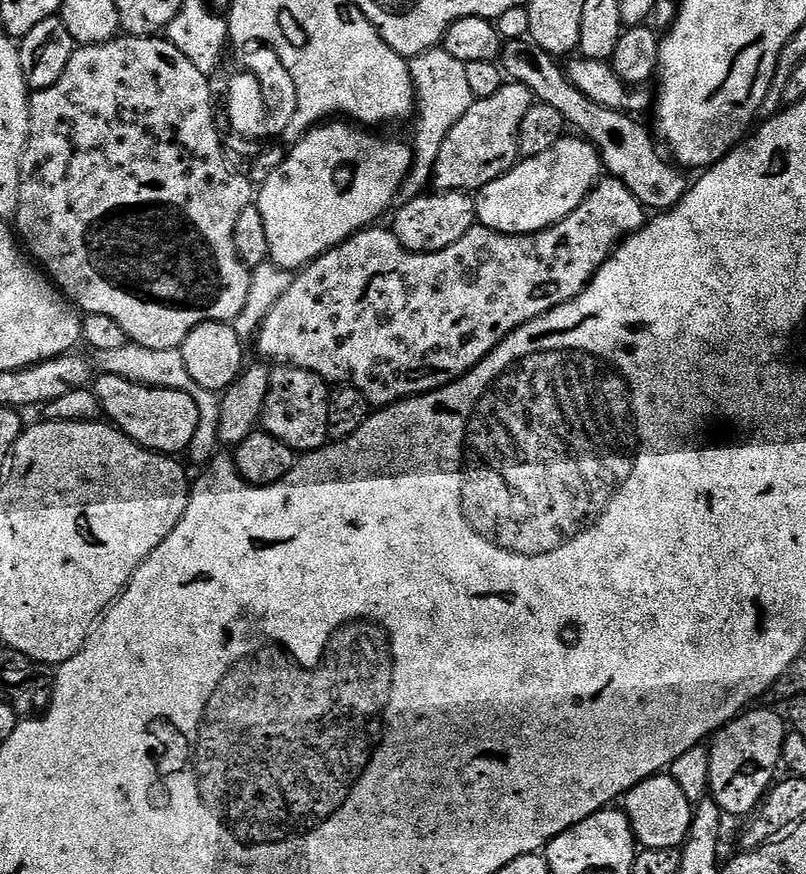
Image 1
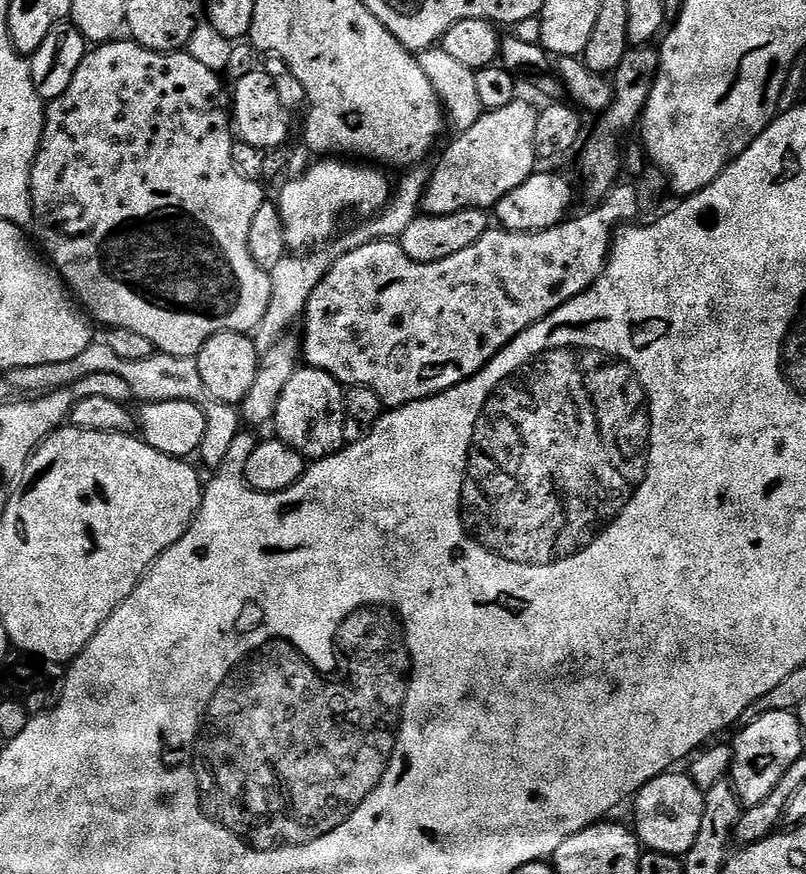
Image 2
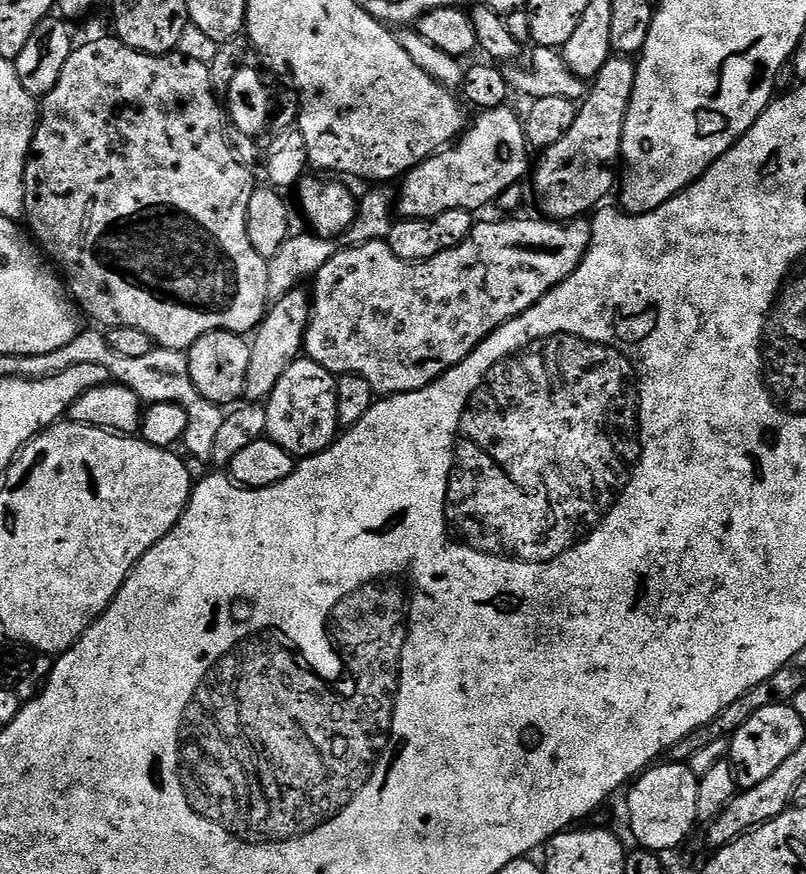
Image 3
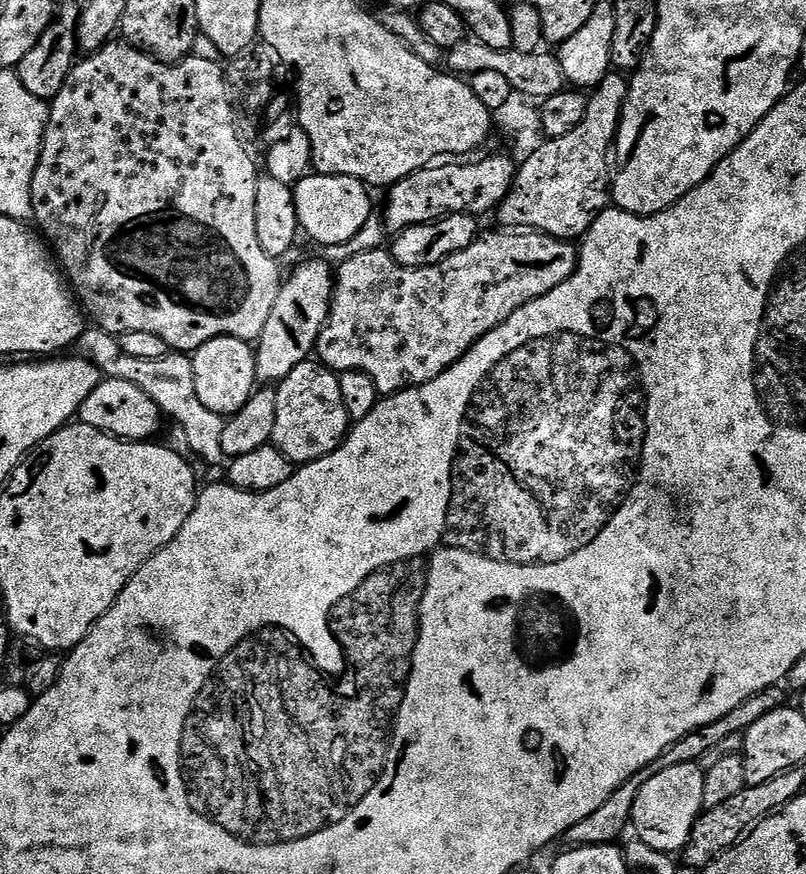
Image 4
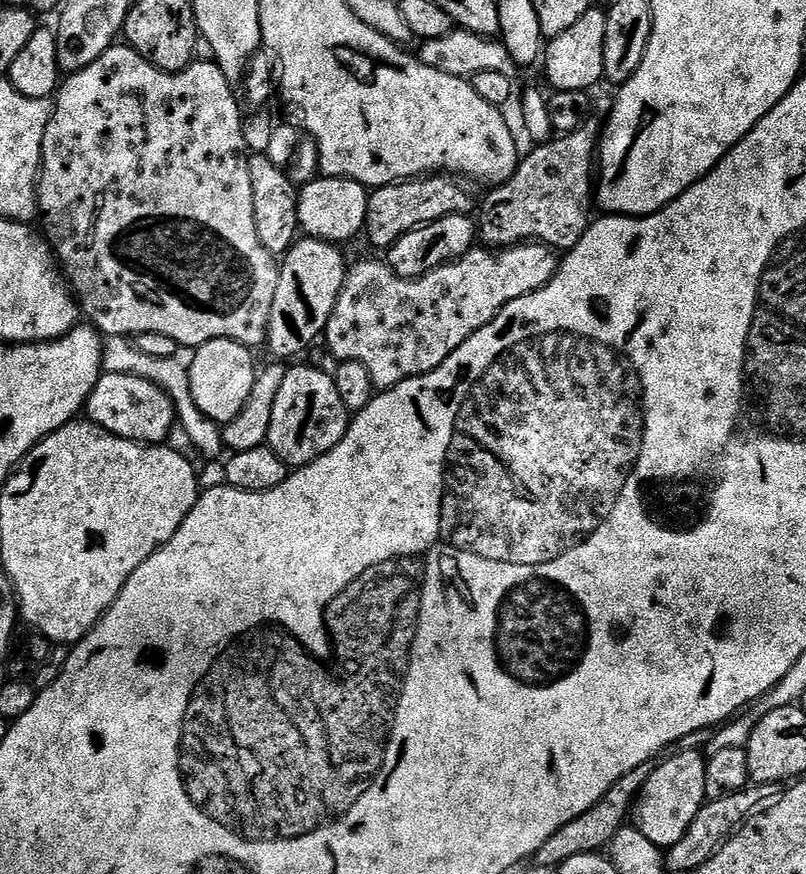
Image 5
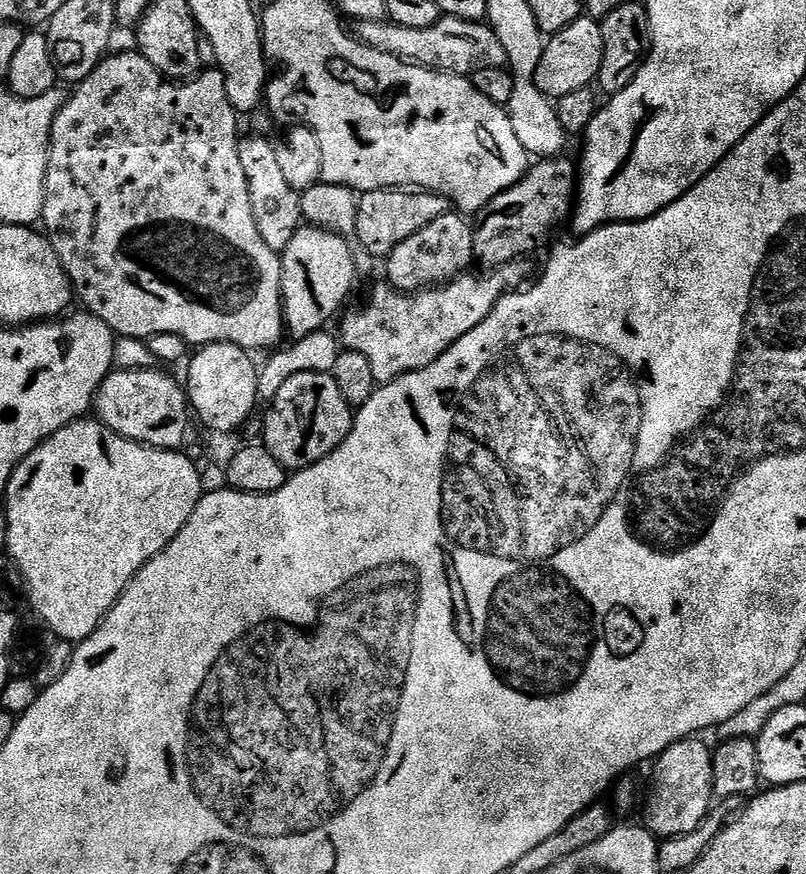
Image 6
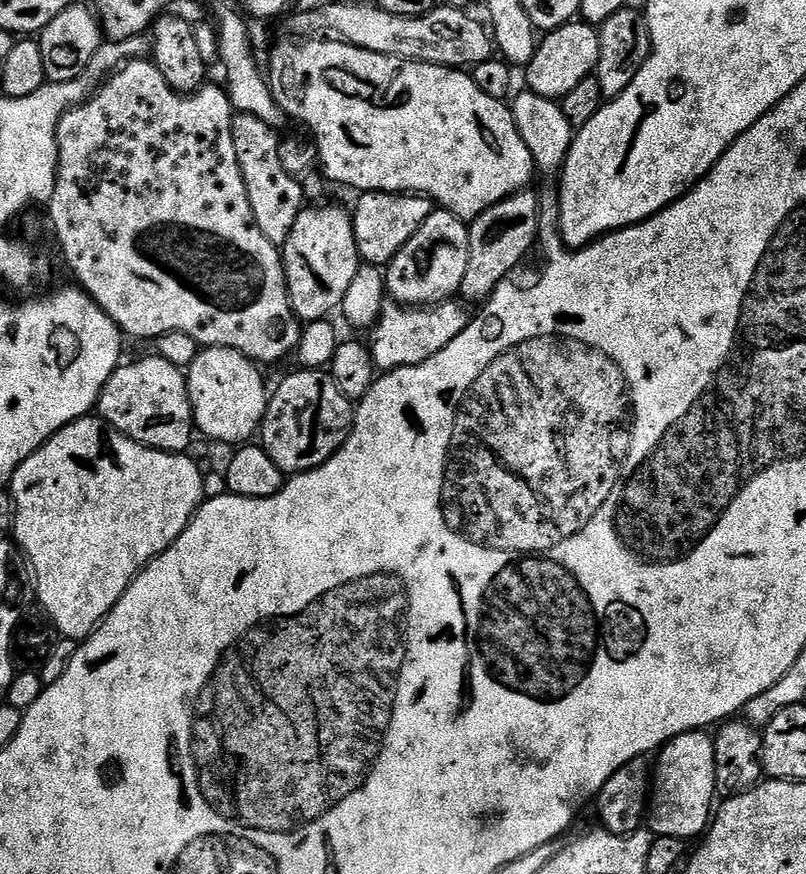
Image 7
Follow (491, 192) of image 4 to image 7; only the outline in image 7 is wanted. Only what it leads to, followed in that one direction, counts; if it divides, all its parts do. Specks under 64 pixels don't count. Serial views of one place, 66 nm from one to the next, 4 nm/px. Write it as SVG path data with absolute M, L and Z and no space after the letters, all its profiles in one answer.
M366 192L359 197L356 204L356 212L351 213L352 229L358 246L358 254L365 264L375 266L387 266L414 238L418 226L430 218L434 205L427 196L415 194L401 194L399 192Z

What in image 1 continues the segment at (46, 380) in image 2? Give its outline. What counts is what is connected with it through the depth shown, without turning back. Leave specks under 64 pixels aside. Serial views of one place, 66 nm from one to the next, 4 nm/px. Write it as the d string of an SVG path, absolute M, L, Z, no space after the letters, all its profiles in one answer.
M129 343L122 350L106 350L95 353L95 363L100 363L99 371L109 376L126 378L135 384L144 384L147 388L165 388L166 390L178 390L182 394L190 394L200 411L200 423L202 425L202 440L204 436L204 452L212 456L220 444L220 400L217 393L206 390L190 378L190 370L186 370L186 362L182 358L179 348L167 348L166 350L150 350L141 344Z

